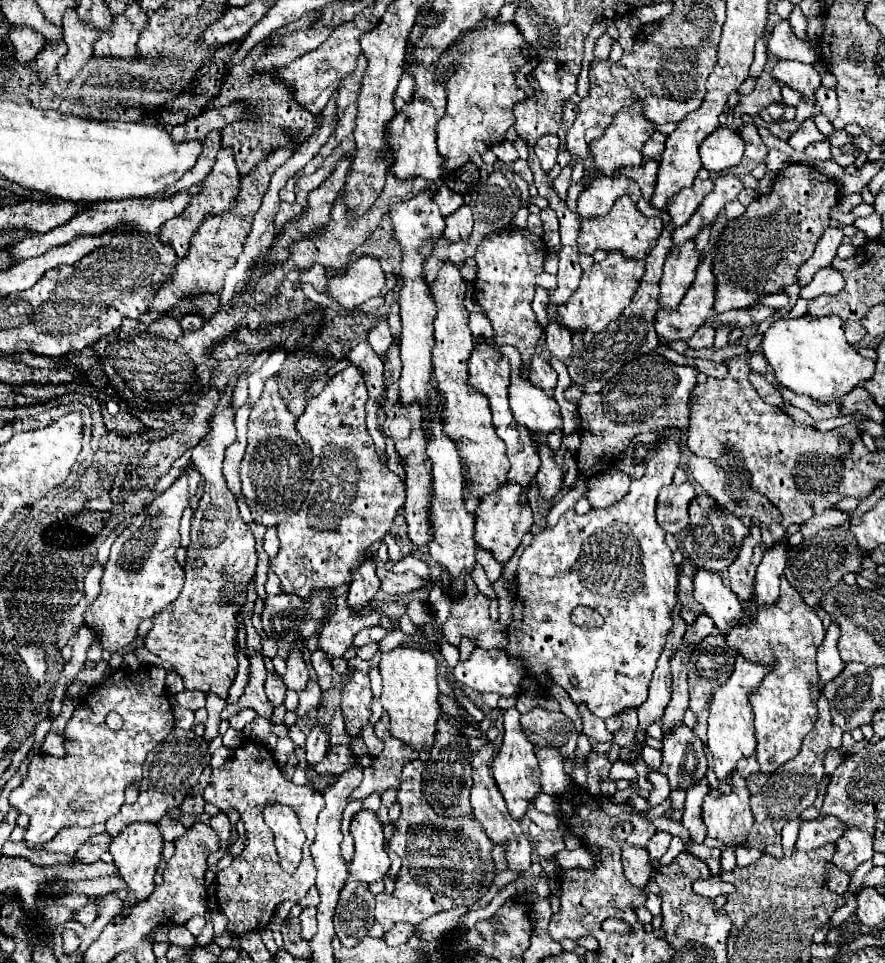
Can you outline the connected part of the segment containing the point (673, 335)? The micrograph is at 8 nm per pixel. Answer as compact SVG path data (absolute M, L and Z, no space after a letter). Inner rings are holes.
M715 250L709 252L709 254L701 260L701 264L699 264L699 268L697 268L697 276L695 276L693 284L689 286L687 294L683 296L681 304L679 304L677 308L673 308L673 310L669 310L669 308L659 308L659 312L655 314L655 332L657 332L661 344L667 346L667 344L673 342L673 340L689 340L689 338L697 332L697 328L707 320L709 312L713 310L713 300L715 300L715 276L713 276L713 272L711 272L711 256L715 256Z

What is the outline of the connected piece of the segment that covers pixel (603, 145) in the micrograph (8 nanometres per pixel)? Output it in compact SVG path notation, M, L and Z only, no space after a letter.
M641 104L619 112L619 116L615 116L615 122L605 130L605 134L591 144L591 152L595 152L595 164L599 164L599 172L603 172L603 176L611 176L619 168L639 166L643 160L643 146L651 138L653 130L655 126L643 116Z

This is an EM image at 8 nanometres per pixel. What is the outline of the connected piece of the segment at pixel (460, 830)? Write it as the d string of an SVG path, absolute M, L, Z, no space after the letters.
M413 760L411 764L407 764L403 768L403 776L401 776L401 786L397 790L397 800L401 804L401 816L395 822L395 834L391 838L391 850L397 852L403 858L403 868L399 870L399 878L395 884L395 892L391 896L377 894L377 906L375 906L375 920L383 924L383 928L391 928L391 924L397 922L409 922L409 924L417 924L437 912L443 910L451 910L457 906L471 906L477 900L481 900L489 886L493 884L495 878L495 864L493 864L493 842L489 840L489 836L485 834L483 826L479 824L479 820L475 820L475 816L445 816L445 814L437 814L429 802L423 798L421 792L421 774L425 770L425 762L421 760Z

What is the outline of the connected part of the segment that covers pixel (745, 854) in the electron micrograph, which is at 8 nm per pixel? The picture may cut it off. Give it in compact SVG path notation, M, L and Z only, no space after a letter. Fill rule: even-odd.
M739 846L739 848L735 848L735 856L737 856L737 866L749 866L761 858L761 852L751 850L747 846Z

